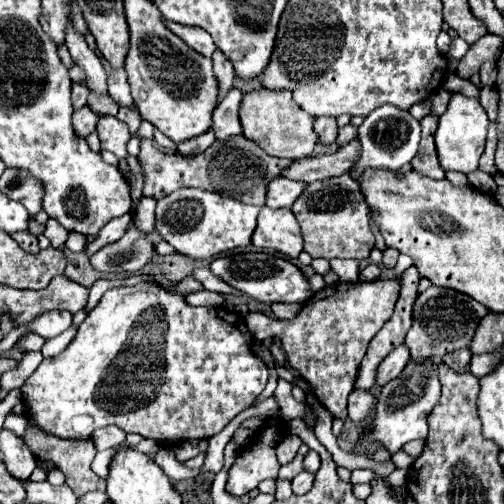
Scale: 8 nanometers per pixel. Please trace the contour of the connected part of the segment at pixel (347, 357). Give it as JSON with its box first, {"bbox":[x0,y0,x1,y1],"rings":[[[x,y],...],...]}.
{"bbox":[246,280,400,420],"rings":[[[372,280],[358,284],[334,284],[314,294],[294,320],[276,320],[260,312],[250,312],[246,324],[256,340],[264,340],[264,332],[278,336],[288,364],[310,384],[318,402],[334,416],[344,420],[346,400],[354,388],[358,366],[366,354],[370,340],[390,320],[400,294],[398,280]]]}

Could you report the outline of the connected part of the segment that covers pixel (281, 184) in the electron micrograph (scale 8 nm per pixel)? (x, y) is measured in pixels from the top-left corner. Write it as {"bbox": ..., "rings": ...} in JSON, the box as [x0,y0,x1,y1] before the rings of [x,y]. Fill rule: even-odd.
{"bbox":[266,178,306,208],"rings":[[[274,178],[266,188],[266,206],[270,208],[290,208],[292,202],[296,202],[296,196],[300,196],[300,190],[306,184],[294,182],[294,180],[282,180]]]}

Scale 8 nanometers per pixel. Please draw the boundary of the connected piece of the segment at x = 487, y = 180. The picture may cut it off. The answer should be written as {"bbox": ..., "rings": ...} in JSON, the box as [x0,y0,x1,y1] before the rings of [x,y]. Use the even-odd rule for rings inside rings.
{"bbox":[468,170,496,194],"rings":[[[482,170],[470,172],[470,174],[468,174],[468,182],[470,182],[474,188],[484,190],[484,192],[488,192],[488,194],[494,194],[494,192],[496,192],[496,182],[494,182],[494,178],[488,176],[488,174],[482,172]]]}

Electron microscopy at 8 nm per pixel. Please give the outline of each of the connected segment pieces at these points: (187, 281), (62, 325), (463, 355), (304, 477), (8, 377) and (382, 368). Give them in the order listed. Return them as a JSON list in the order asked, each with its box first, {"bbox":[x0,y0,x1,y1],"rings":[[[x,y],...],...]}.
[{"bbox":[166,276,204,296],"rings":[[[186,276],[182,282],[178,282],[174,288],[166,289],[168,292],[176,292],[176,294],[182,294],[182,296],[186,296],[186,294],[192,294],[192,292],[200,292],[200,290],[204,290],[204,286],[198,282],[198,280],[194,280],[192,276]]]},{"bbox":[28,312,72,340],"rings":[[[44,312],[44,316],[38,316],[28,324],[28,330],[42,336],[44,340],[50,340],[58,334],[62,334],[72,324],[70,312]]]},{"bbox":[444,348,472,372],"rings":[[[468,348],[454,350],[454,352],[450,352],[450,354],[444,358],[444,364],[448,364],[452,370],[462,372],[462,370],[468,368],[468,364],[470,364],[470,356],[472,356],[472,352],[470,352]]]},{"bbox":[292,472,314,494],"rings":[[[302,472],[292,480],[292,492],[294,494],[306,494],[312,488],[312,482],[314,482],[314,474]]]},{"bbox":[2,352,42,392],"rings":[[[28,352],[24,356],[24,360],[14,368],[2,374],[2,390],[10,392],[14,388],[20,388],[24,384],[24,380],[38,368],[38,364],[42,362],[42,354],[40,352]]]},{"bbox":[376,344,408,386],"rings":[[[404,344],[396,350],[392,350],[392,354],[386,356],[386,360],[378,366],[376,372],[376,386],[384,386],[390,380],[394,380],[396,376],[400,376],[400,372],[404,370],[404,366],[408,364],[408,348],[404,348]]]}]

